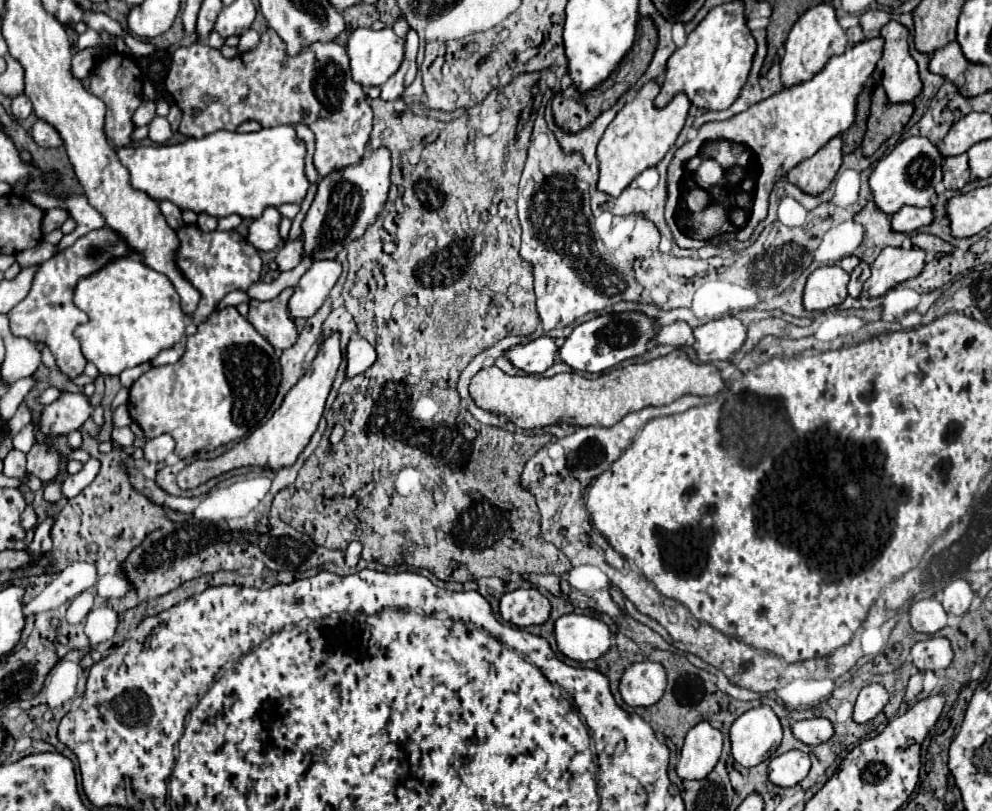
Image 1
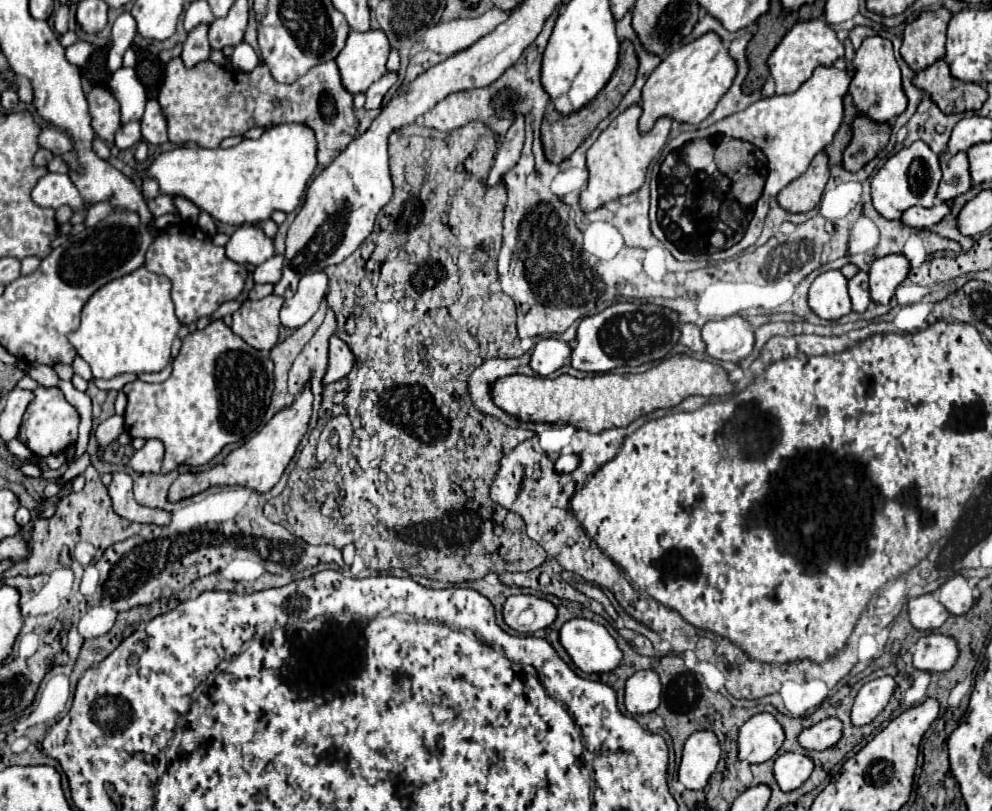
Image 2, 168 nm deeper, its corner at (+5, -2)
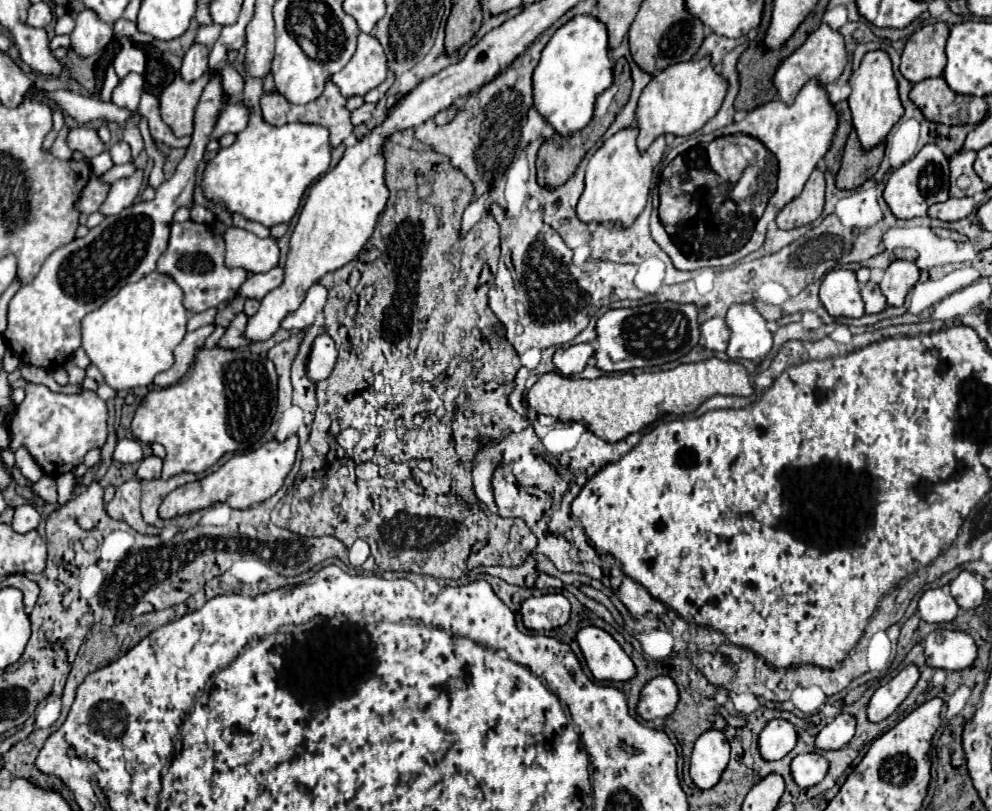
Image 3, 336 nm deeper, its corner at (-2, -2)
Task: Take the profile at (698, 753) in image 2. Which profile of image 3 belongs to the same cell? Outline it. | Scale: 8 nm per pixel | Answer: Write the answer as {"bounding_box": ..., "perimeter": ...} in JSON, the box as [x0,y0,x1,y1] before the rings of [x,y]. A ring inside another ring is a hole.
{"bounding_box":[690,731,730,789],"perimeter":[[[706,731],[698,737],[690,757],[690,777],[700,789],[710,789],[718,783],[730,759],[730,745],[720,731]]]}

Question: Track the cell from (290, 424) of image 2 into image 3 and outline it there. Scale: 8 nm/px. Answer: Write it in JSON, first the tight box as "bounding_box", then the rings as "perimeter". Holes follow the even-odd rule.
{"bounding_box":[160,435,298,519],"perimeter":[[[290,435],[284,441],[272,439],[254,451],[236,453],[218,471],[214,471],[202,479],[196,479],[192,483],[184,483],[184,485],[176,487],[172,493],[168,493],[160,505],[160,517],[170,519],[176,515],[192,513],[192,511],[204,509],[216,501],[224,501],[224,503],[232,505],[234,509],[246,509],[250,505],[258,505],[258,503],[270,499],[284,485],[284,479],[294,465],[296,451],[298,451],[298,435]]]}

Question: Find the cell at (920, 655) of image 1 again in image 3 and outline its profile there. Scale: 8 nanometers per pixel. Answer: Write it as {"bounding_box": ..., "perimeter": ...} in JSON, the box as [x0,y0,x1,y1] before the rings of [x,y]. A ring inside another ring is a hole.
{"bounding_box":[924,629,976,671],"perimeter":[[[938,629],[932,631],[924,645],[926,665],[944,671],[960,671],[974,663],[976,643],[968,633]]]}

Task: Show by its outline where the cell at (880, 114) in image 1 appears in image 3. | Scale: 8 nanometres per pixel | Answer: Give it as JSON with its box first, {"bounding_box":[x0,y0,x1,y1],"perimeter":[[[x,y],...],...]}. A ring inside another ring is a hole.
{"bounding_box":[836,131,886,189],"perimeter":[[[852,131],[842,155],[842,167],[836,175],[836,185],[840,189],[860,187],[866,179],[870,179],[878,171],[884,157],[884,147],[886,143],[882,141],[872,149],[862,149],[856,131]]]}

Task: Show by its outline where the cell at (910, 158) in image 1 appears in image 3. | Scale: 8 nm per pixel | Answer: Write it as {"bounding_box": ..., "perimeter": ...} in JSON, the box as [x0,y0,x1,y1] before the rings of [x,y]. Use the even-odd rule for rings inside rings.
{"bounding_box":[884,143,948,219],"perimeter":[[[928,143],[924,145],[918,155],[910,161],[906,161],[904,165],[900,165],[898,169],[894,169],[888,177],[886,189],[884,189],[884,201],[888,203],[890,211],[898,217],[898,219],[912,219],[912,217],[924,217],[926,209],[934,203],[946,201],[948,195],[948,157],[934,145]]]}

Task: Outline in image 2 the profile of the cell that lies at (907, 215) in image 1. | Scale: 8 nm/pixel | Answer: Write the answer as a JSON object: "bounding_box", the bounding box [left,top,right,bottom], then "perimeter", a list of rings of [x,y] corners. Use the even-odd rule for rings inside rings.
{"bounding_box":[901,203,951,229],"perimeter":[[[939,203],[933,205],[929,209],[925,207],[911,207],[903,213],[901,221],[909,227],[917,227],[917,229],[929,229],[931,225],[939,223],[943,217],[947,217],[951,213],[951,205],[949,203]]]}

